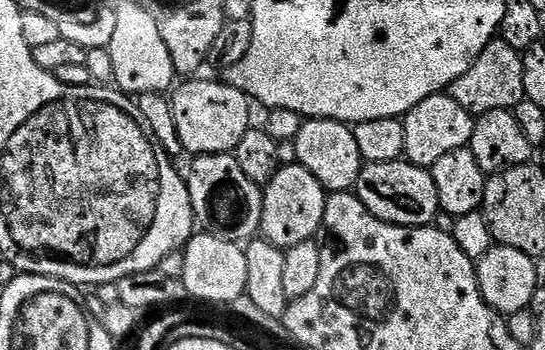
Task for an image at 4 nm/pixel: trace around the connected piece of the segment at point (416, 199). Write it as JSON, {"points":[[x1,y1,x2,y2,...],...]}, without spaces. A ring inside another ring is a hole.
{"points":[[408,160,365,165,360,171,360,181,354,187,354,193,366,204,369,212,396,226,431,226,437,221,435,218,442,214,431,169,411,166]]}

